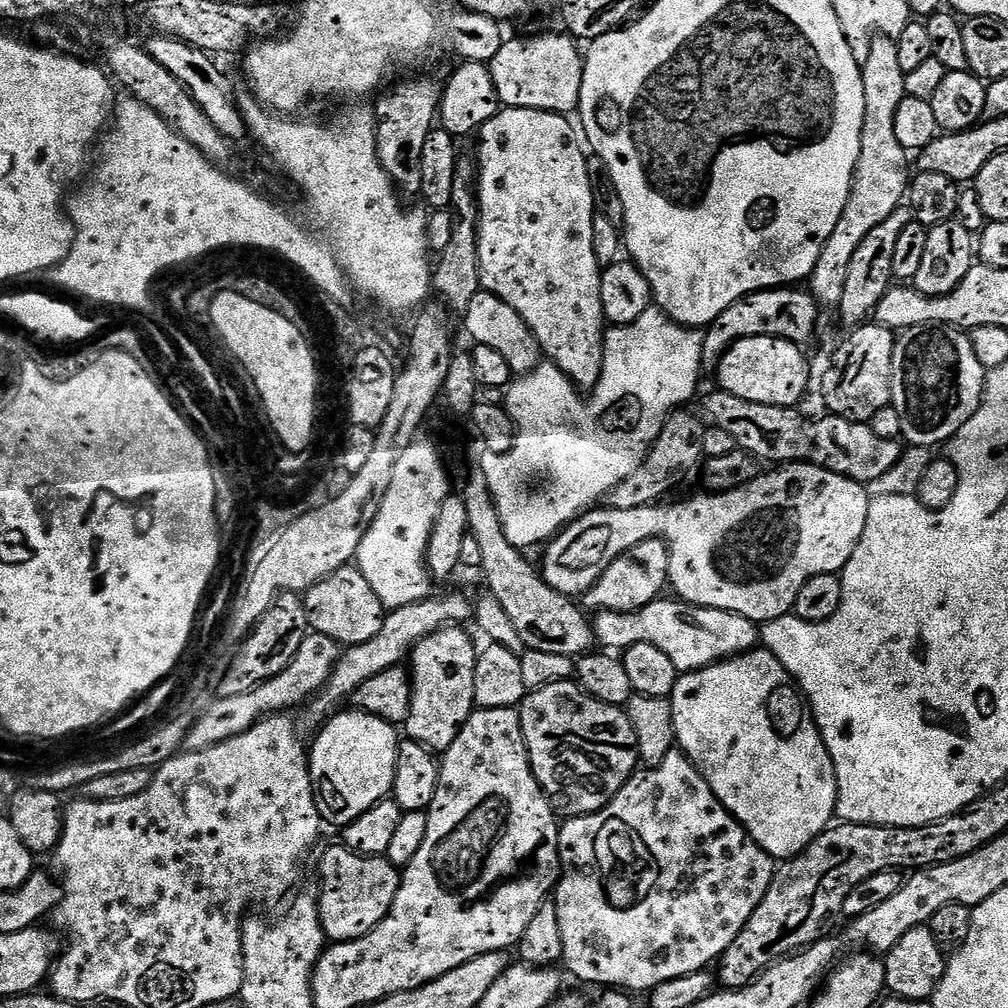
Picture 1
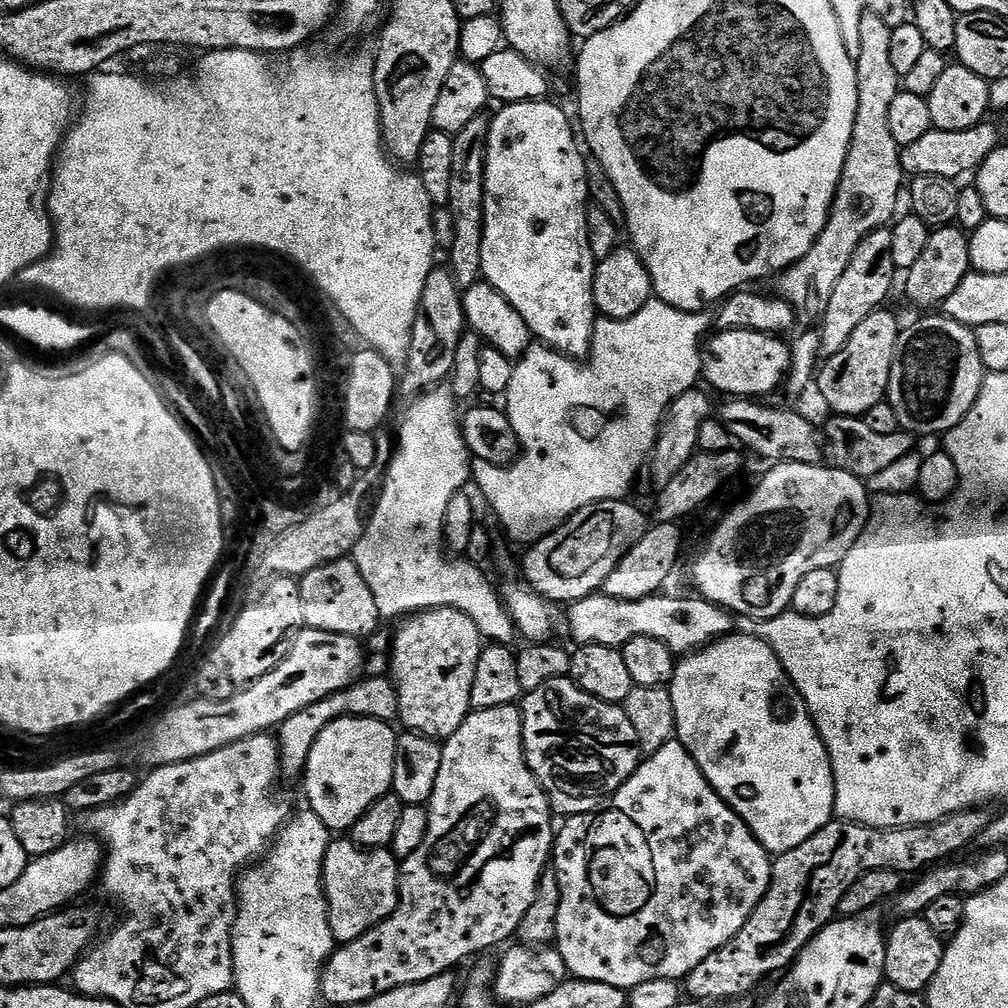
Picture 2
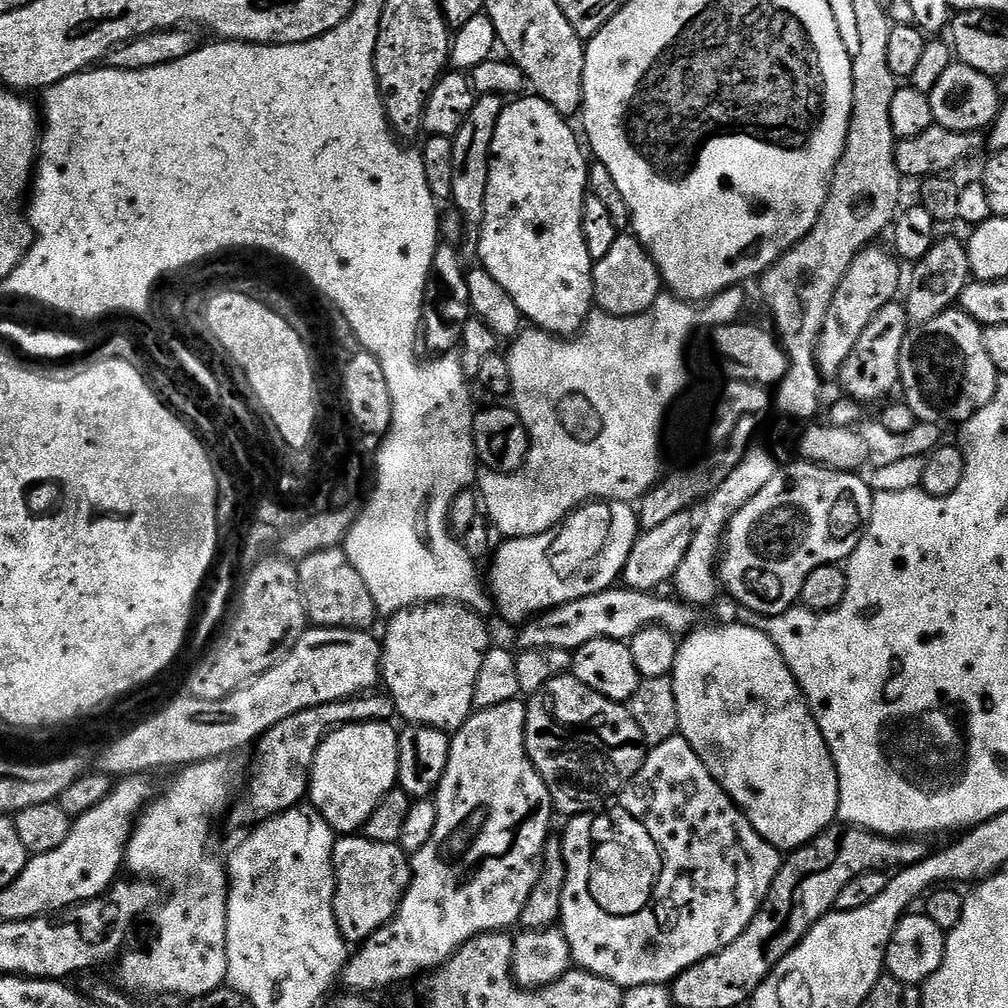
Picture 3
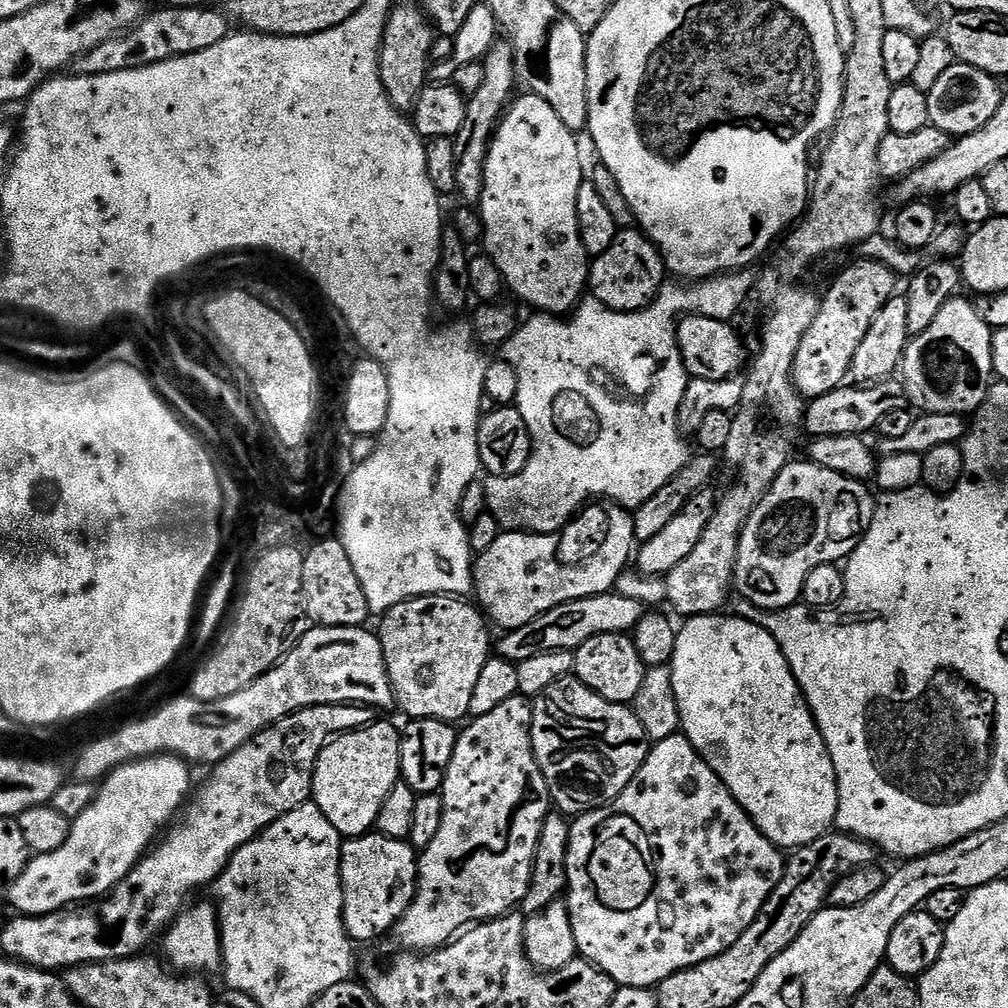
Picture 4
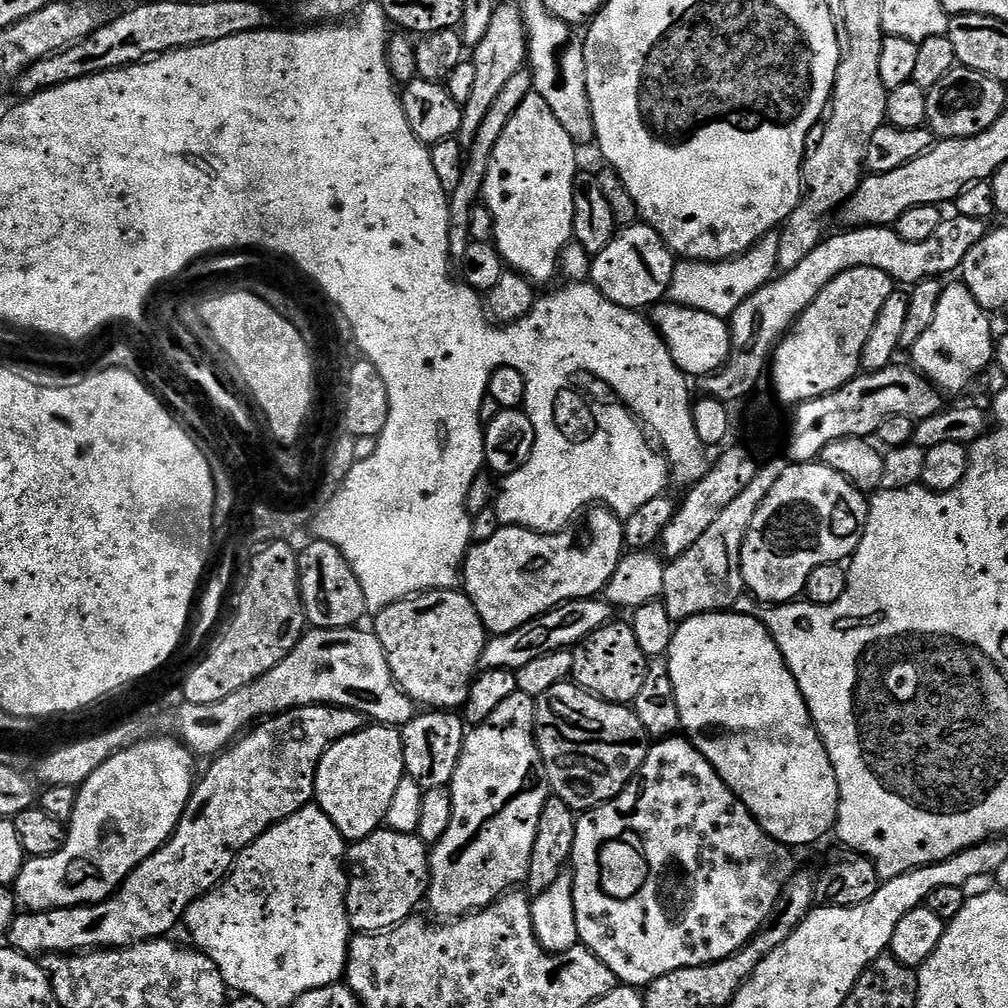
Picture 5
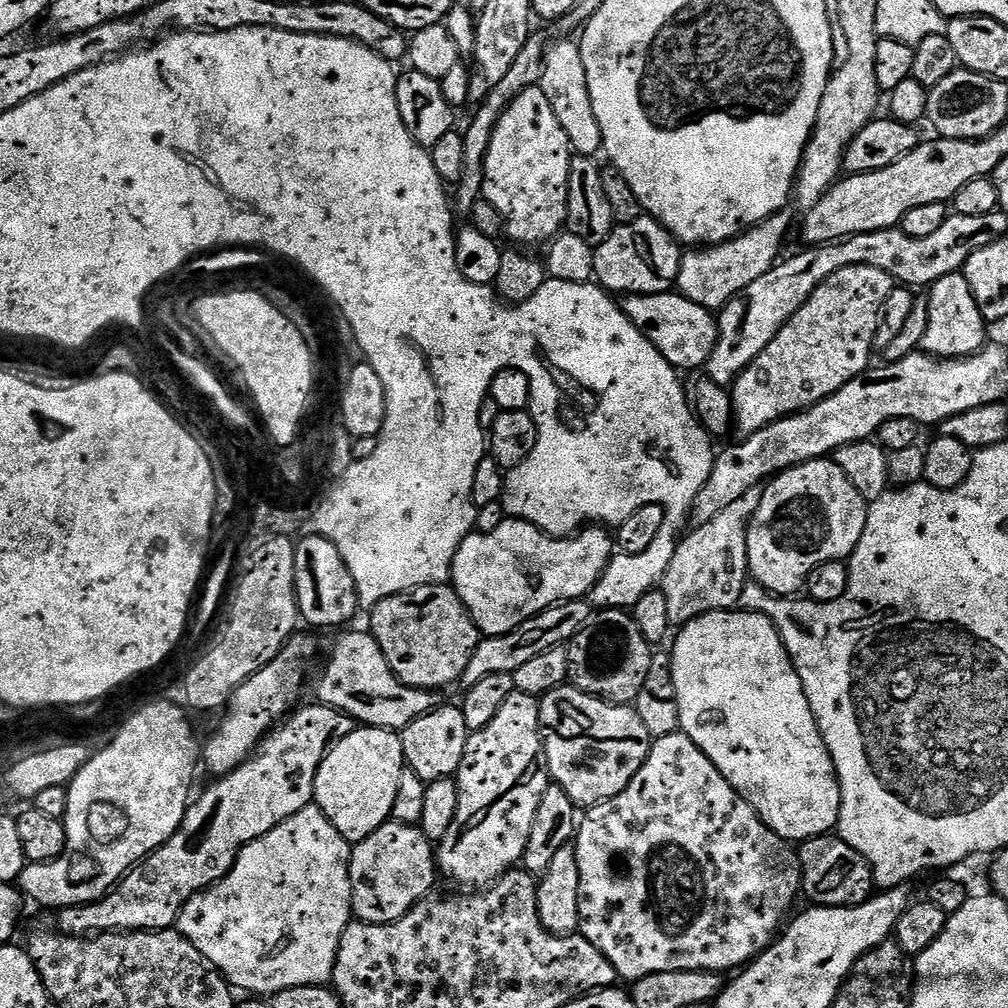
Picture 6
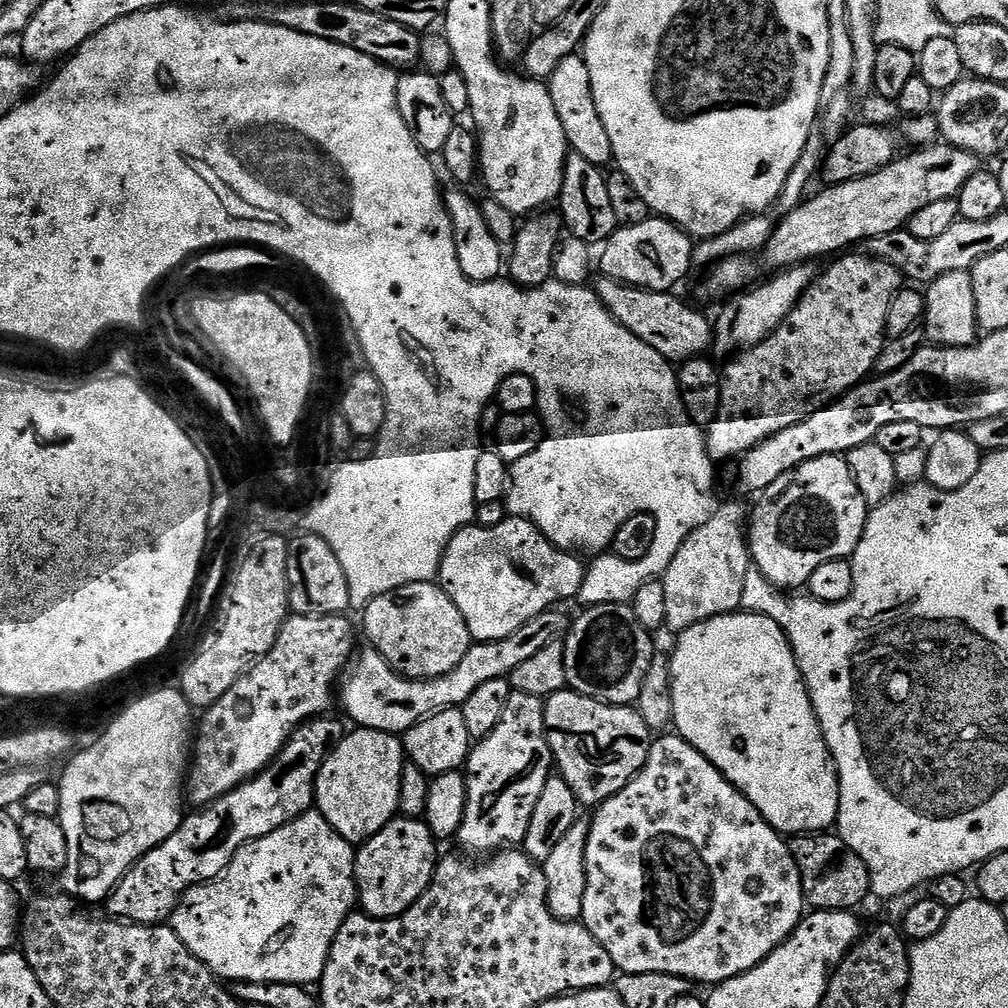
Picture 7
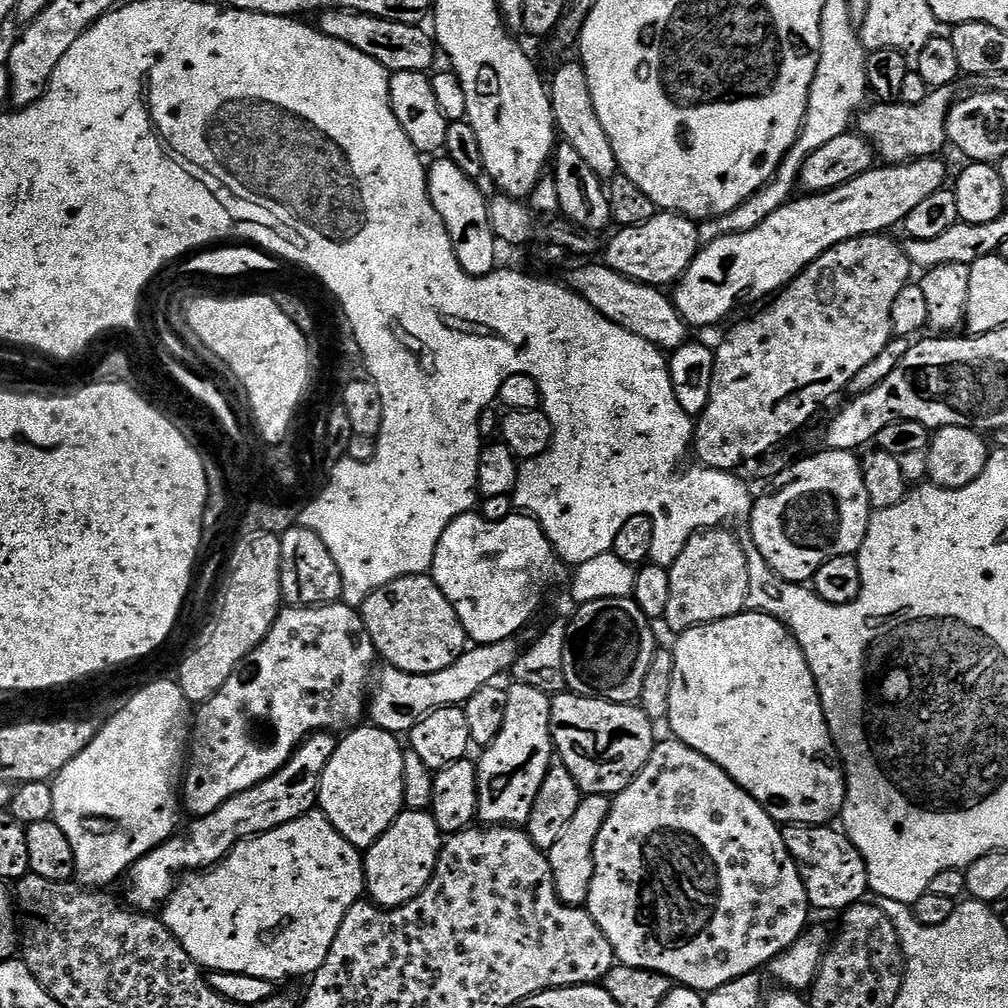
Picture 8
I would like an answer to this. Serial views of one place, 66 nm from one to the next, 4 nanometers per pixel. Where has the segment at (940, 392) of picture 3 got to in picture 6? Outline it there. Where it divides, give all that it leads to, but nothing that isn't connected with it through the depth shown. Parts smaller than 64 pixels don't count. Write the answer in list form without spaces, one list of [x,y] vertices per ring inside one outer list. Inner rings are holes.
[[[963,271],[938,278],[938,282],[927,289],[926,299],[930,322],[926,325],[926,338],[922,338],[920,348],[927,355],[941,360],[959,360],[973,356],[985,347],[986,321],[982,318],[982,310],[978,310],[978,302],[974,302],[974,290],[970,290],[970,282],[966,282]]]

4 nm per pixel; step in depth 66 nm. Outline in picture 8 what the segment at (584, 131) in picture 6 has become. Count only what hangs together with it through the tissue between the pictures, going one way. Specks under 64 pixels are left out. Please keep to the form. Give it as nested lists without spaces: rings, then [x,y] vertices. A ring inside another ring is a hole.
[[[579,62],[564,64],[550,80],[550,95],[552,97],[552,113],[556,123],[556,131],[562,137],[563,143],[574,146],[578,154],[590,165],[590,170],[598,174],[602,181],[611,181],[617,175],[614,146],[610,146],[610,137],[606,135],[602,121],[598,119],[598,110],[594,110],[594,98],[590,94],[590,82],[586,78],[584,65]]]

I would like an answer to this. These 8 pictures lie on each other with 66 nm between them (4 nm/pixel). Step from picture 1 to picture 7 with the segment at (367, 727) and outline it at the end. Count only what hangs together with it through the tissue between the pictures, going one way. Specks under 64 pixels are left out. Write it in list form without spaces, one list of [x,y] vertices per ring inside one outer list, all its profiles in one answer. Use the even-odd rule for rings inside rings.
[[[373,728],[352,730],[343,742],[328,753],[316,779],[315,807],[346,838],[359,846],[382,830],[397,815],[400,806],[400,779],[406,763],[399,735]]]

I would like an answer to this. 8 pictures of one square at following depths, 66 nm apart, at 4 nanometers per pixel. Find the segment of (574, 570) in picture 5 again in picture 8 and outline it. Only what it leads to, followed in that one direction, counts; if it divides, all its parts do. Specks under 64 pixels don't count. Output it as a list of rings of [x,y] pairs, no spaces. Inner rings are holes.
[[[475,511],[454,518],[446,530],[442,530],[442,538],[438,538],[438,546],[434,550],[434,562],[430,569],[433,582],[446,594],[446,598],[454,606],[458,614],[458,622],[462,622],[465,637],[473,645],[493,644],[506,638],[520,634],[520,631],[532,620],[532,615],[540,608],[544,595],[555,584],[565,583],[566,565],[558,553],[552,549],[552,543],[540,528],[540,524],[532,514],[513,514],[502,522],[490,522]]]

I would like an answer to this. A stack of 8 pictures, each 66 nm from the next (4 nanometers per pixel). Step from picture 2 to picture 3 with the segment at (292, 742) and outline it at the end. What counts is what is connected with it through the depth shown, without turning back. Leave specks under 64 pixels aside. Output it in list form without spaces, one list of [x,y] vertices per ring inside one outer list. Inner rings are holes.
[[[361,694],[346,700],[335,700],[319,704],[313,708],[302,710],[266,730],[256,741],[252,756],[252,773],[248,776],[248,800],[244,800],[232,816],[240,824],[255,826],[279,812],[285,812],[297,807],[300,800],[309,795],[312,783],[312,767],[314,758],[320,749],[320,743],[331,734],[335,728],[343,728],[345,724],[353,723],[357,718],[368,722],[388,722],[396,716],[396,707],[391,696],[387,694]]]

